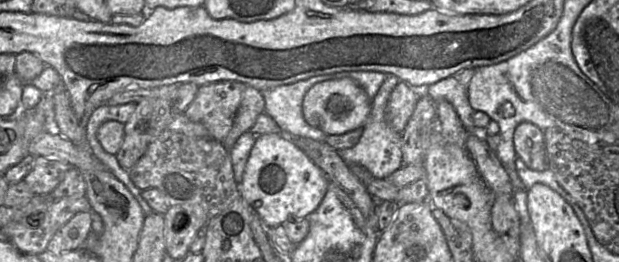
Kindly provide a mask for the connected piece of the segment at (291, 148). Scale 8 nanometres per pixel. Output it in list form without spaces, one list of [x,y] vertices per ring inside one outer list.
[[[265,134],[256,139],[256,142],[251,150],[250,156],[245,166],[243,180],[240,184],[238,184],[239,194],[243,197],[243,199],[252,207],[252,209],[263,219],[263,221],[269,225],[271,228],[275,228],[276,226],[283,225],[290,221],[297,221],[300,219],[307,218],[316,208],[319,206],[321,201],[323,200],[328,186],[329,180],[325,173],[318,167],[308,156],[302,151],[292,140],[291,137],[302,137],[302,136],[292,136],[290,134]]]

